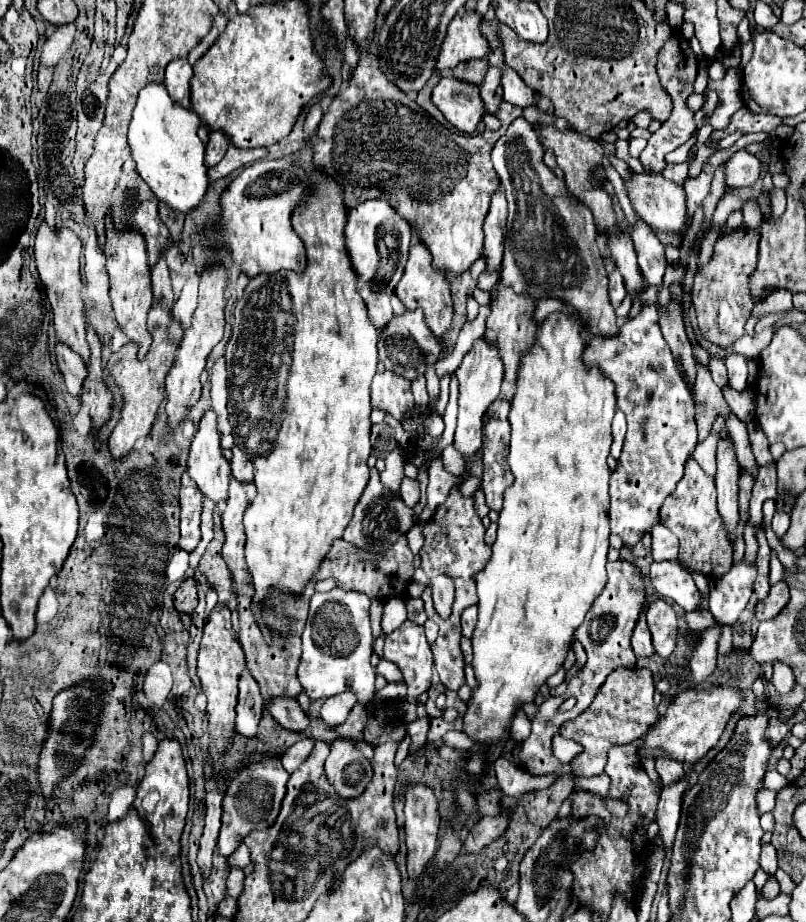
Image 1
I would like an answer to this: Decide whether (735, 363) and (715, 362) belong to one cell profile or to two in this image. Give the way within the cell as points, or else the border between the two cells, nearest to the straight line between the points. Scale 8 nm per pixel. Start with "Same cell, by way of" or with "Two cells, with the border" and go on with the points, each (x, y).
Two cells, with the border (724, 358), (727, 369), (728, 384)

